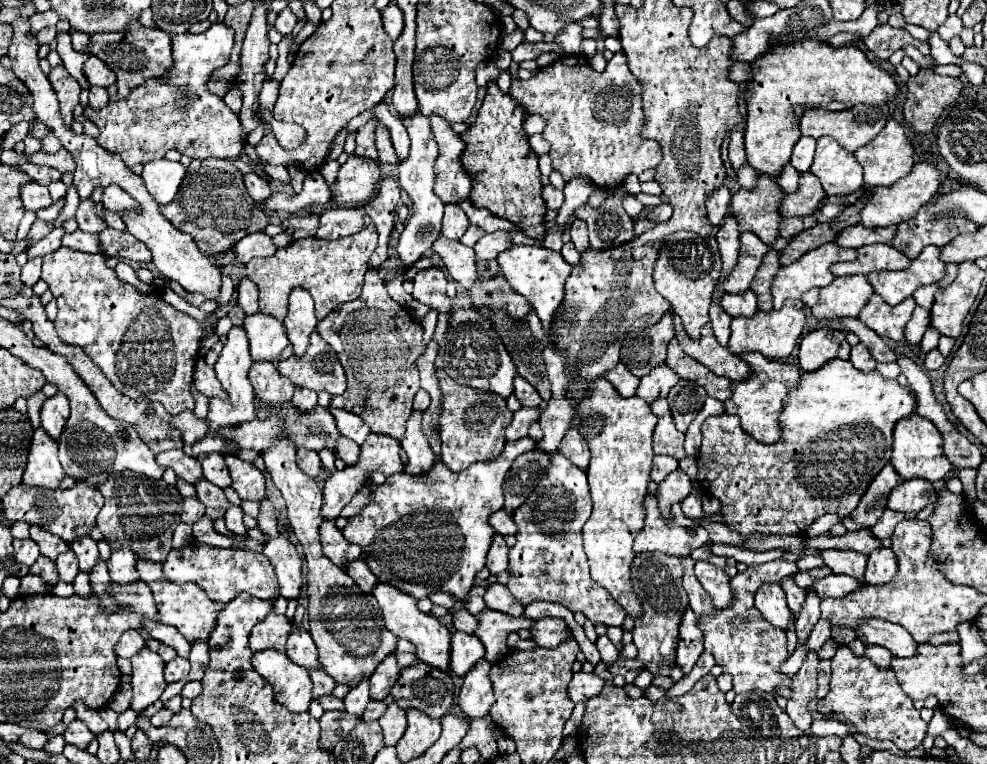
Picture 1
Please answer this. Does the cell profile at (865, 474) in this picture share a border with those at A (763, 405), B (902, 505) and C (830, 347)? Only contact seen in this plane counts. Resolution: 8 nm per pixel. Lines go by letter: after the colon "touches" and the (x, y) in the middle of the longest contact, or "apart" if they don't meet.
A: touches (778, 418)
B: apart
C: touches (825, 363)

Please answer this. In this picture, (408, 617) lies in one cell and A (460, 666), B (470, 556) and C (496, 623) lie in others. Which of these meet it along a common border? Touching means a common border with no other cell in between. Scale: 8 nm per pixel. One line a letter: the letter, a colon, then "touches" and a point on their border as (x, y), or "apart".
A: touches (450, 651)
B: touches (398, 589)
C: apart

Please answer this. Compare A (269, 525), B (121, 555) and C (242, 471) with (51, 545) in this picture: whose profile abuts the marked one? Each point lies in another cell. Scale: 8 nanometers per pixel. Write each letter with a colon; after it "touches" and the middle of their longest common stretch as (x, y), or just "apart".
A: apart
B: apart
C: apart

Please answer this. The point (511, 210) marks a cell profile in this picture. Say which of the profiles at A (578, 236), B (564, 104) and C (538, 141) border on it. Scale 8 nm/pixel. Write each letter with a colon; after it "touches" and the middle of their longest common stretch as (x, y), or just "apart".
A: apart
B: touches (518, 103)
C: touches (531, 147)

